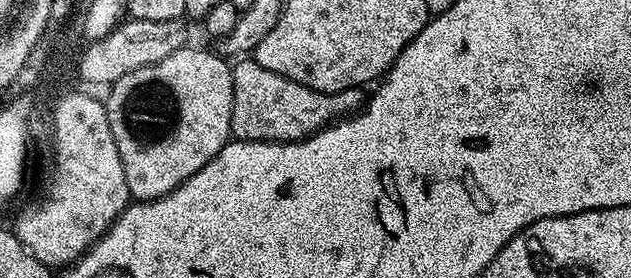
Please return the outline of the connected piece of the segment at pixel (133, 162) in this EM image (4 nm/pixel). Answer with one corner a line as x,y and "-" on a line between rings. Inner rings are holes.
187,45
165,57
162,61
156,61
152,65
144,65
143,68
136,69
135,72
130,72
126,76
120,77
109,88
110,96
105,96
104,99
106,112
108,113
108,125
112,129
112,137
116,141
116,149
120,153
120,161
124,165
124,181
128,181
128,189
135,200
159,199
168,193
172,193
172,189
176,189
181,183
188,181
188,177
192,177
197,171
204,169
204,165
208,165
208,161
212,161
212,157
216,157
220,153
220,149
224,149
224,145
231,142
232,67
229,62
225,63
224,60
226,59
221,54
218,55
213,55
210,51
201,51
200,48
194,47
194,45

